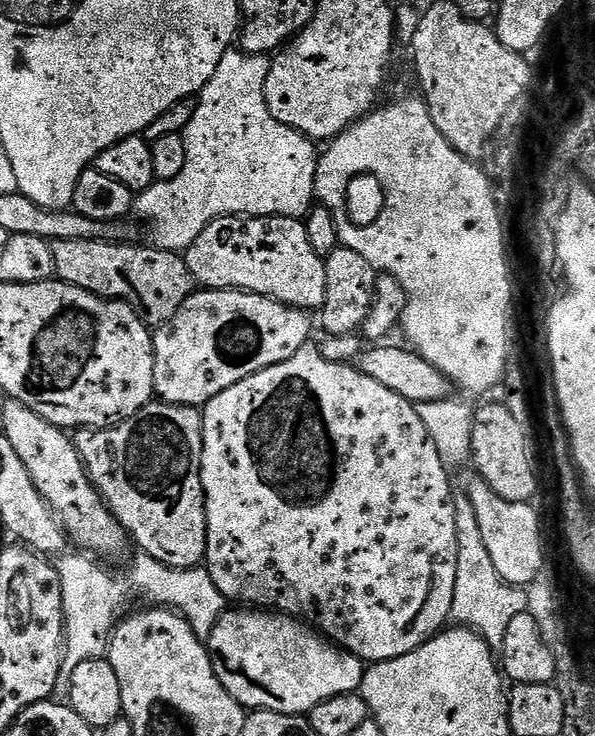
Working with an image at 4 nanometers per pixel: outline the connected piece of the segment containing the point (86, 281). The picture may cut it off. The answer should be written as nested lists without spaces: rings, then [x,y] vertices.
[[[54,240],[55,275],[70,286],[78,286],[95,296],[122,300],[135,308],[149,325],[168,323],[182,302],[192,295],[194,281],[183,255],[155,246],[139,248],[133,242],[107,240]]]

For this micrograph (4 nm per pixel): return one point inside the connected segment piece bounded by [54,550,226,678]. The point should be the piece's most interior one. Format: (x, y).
(92, 598)

